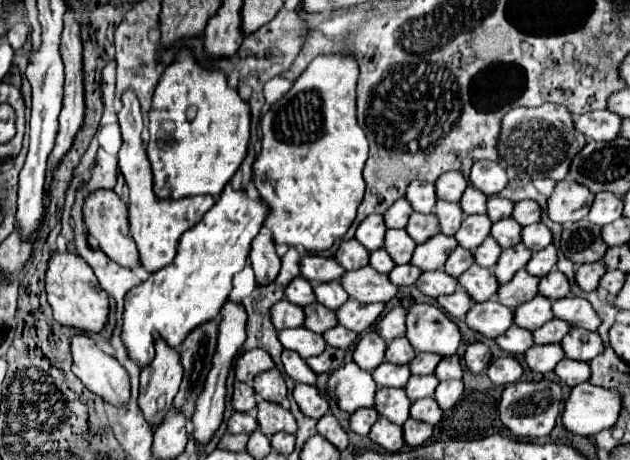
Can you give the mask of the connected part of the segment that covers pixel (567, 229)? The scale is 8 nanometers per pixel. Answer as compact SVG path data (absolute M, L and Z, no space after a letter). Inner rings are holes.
M587 218L573 224L565 224L561 234L561 252L573 264L603 260L607 246L601 240L601 228L593 226Z

